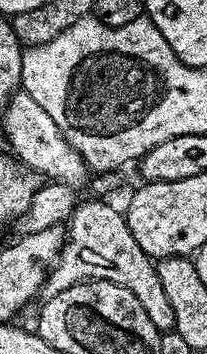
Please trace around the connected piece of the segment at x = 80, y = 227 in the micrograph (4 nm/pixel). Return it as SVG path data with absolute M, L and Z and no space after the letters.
M82 200L74 207L64 230L62 253L46 276L41 297L51 298L64 292L64 288L72 288L81 282L101 280L120 284L120 288L128 288L128 292L140 300L140 308L148 312L148 320L152 320L160 332L173 331L176 315L172 312L168 295L164 293L164 284L160 284L155 259L149 258L144 248L136 244L136 236L132 236L132 228L128 228L125 213L121 209L109 206L106 200L94 201L98 202Z

